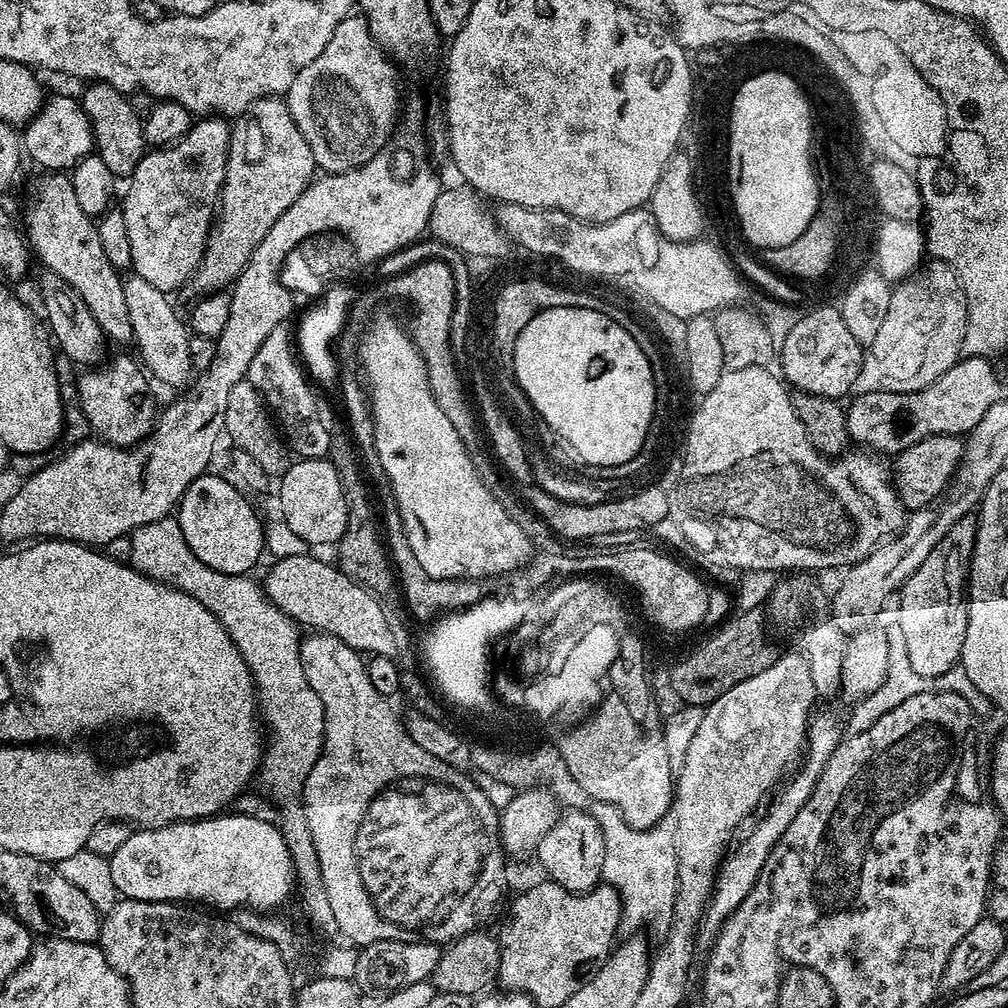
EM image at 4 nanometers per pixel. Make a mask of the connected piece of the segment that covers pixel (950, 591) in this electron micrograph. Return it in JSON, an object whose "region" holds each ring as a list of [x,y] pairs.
{"region":[[[971,515],[958,518],[950,530],[946,530],[942,542],[930,550],[930,555],[914,574],[904,583],[898,593],[900,600],[900,620],[898,627],[902,630],[902,638],[906,638],[906,654],[910,657],[910,666],[914,674],[923,676],[941,676],[946,670],[957,667],[962,654],[962,642],[966,634],[968,621],[968,602],[966,599],[966,585],[968,582],[968,567],[972,561],[972,551],[976,541],[976,522]]]}

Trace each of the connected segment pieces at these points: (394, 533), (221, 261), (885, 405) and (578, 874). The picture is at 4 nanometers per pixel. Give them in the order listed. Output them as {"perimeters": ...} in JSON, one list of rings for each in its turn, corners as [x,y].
{"perimeters":[[[[402,517],[399,520],[382,520],[382,528],[386,533],[386,544],[390,549],[390,559],[398,573],[399,591],[401,593],[404,591],[404,600],[408,603],[409,610],[418,619],[432,622],[449,610],[468,608],[501,591],[499,590],[501,581],[494,576],[486,576],[478,580],[435,580],[430,574],[426,574],[426,570],[422,570],[422,562],[418,562],[414,550],[410,548],[407,534],[400,536],[400,530],[403,527]]],[[[268,96],[254,102],[245,112],[235,117],[231,129],[232,141],[228,144],[228,165],[220,191],[218,211],[214,217],[212,232],[208,235],[204,257],[190,281],[191,287],[196,287],[200,294],[219,292],[235,285],[240,272],[250,262],[258,242],[262,242],[262,238],[270,234],[270,226],[274,226],[274,222],[278,222],[278,218],[282,218],[282,214],[286,214],[286,210],[294,206],[294,202],[298,202],[298,198],[308,189],[318,172],[310,142],[302,138],[302,130],[298,130],[290,114],[287,99]]],[[[964,356],[952,368],[946,370],[941,377],[938,377],[932,385],[914,393],[888,393],[881,390],[864,392],[851,405],[847,405],[846,426],[848,427],[848,439],[853,445],[863,446],[876,454],[889,452],[895,454],[914,446],[914,442],[922,442],[927,436],[959,436],[972,432],[986,410],[994,406],[1004,395],[1004,388],[992,369],[993,361],[987,356]]],[[[565,811],[546,830],[542,842],[538,842],[534,853],[540,859],[549,881],[571,892],[588,892],[601,883],[606,858],[606,842],[602,838],[600,824],[592,817],[591,811]]]]}

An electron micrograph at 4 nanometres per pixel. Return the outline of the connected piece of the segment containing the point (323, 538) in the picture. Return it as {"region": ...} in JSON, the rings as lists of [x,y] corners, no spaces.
{"region":[[[300,458],[286,470],[284,476],[279,477],[280,508],[284,511],[284,520],[288,528],[295,535],[295,539],[305,540],[310,546],[316,544],[339,545],[342,534],[346,530],[348,521],[348,499],[344,496],[344,487],[340,475],[336,472],[331,459],[328,458]]]}

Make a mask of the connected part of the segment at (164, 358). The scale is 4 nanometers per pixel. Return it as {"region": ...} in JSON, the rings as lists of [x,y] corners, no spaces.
{"region":[[[135,274],[123,277],[122,294],[126,294],[126,306],[130,313],[134,344],[140,347],[139,359],[149,375],[170,386],[178,386],[191,379],[194,369],[190,362],[189,329],[180,321],[178,313],[172,309],[169,293],[150,286],[146,278]]]}

